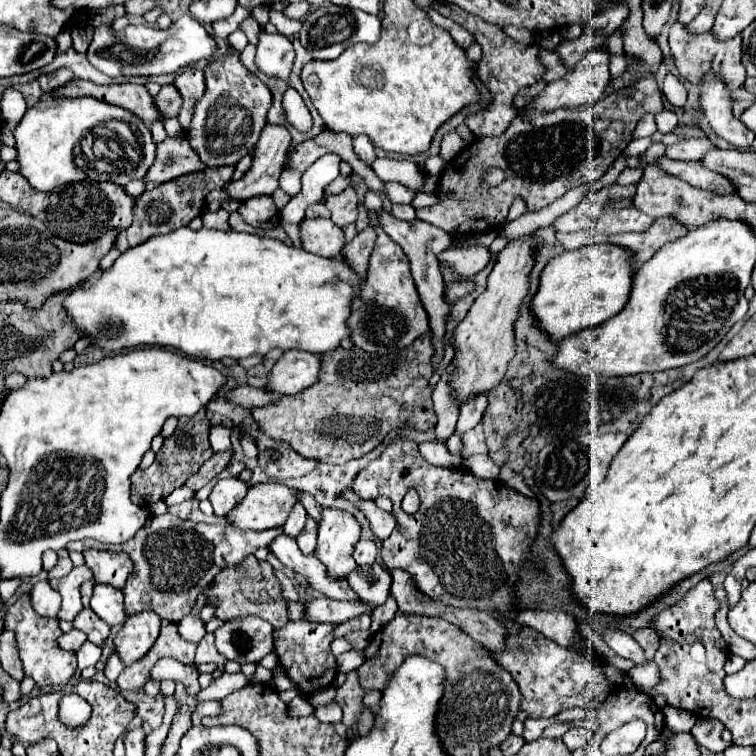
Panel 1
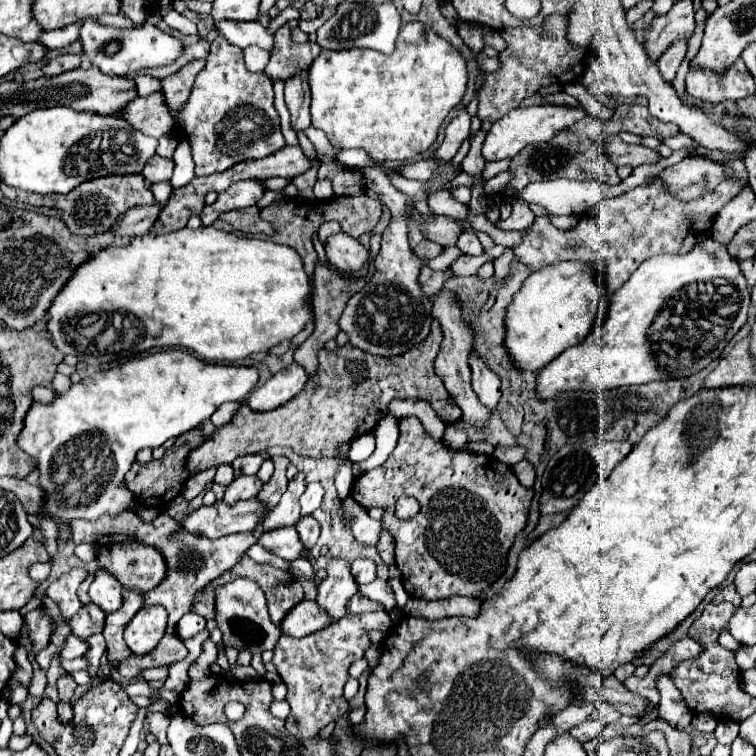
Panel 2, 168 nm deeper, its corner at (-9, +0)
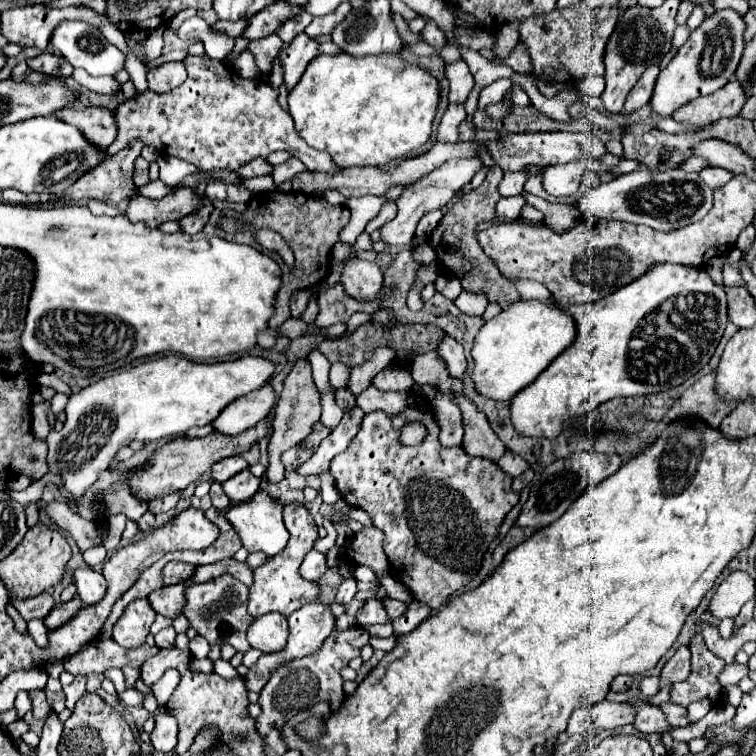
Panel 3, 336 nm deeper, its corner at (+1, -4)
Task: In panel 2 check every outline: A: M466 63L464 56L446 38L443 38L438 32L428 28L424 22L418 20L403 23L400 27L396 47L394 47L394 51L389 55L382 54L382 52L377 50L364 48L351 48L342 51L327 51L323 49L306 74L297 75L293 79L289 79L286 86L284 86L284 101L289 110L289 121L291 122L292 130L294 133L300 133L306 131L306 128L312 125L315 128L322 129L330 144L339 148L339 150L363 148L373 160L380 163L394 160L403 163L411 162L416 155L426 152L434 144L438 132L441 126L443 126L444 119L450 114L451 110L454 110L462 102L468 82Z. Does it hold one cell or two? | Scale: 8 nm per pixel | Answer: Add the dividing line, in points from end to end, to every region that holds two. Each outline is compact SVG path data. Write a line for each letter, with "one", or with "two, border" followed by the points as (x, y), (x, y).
A: two, border (306, 74), (310, 92), (309, 110), (311, 124)

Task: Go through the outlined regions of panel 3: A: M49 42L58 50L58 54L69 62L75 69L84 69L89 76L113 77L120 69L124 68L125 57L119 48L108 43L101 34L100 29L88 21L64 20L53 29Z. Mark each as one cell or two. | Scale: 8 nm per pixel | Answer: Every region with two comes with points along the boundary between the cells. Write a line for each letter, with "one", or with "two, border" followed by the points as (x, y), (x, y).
A: one

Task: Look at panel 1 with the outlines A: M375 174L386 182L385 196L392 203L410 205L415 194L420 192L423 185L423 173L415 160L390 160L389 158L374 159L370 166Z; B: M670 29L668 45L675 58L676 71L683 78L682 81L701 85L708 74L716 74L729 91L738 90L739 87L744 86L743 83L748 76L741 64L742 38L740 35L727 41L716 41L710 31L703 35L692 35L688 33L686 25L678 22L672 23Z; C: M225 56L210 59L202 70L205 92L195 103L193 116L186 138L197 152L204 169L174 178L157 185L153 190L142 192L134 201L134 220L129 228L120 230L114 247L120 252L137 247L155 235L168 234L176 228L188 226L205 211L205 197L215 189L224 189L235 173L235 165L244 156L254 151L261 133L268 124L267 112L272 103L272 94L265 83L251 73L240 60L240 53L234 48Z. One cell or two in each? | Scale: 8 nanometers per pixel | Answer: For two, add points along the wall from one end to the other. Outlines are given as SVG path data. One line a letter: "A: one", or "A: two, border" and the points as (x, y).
A: two, border (386, 182), (391, 180), (400, 182), (415, 193)
B: one
C: two, border (234, 166), (225, 164), (204, 168)

